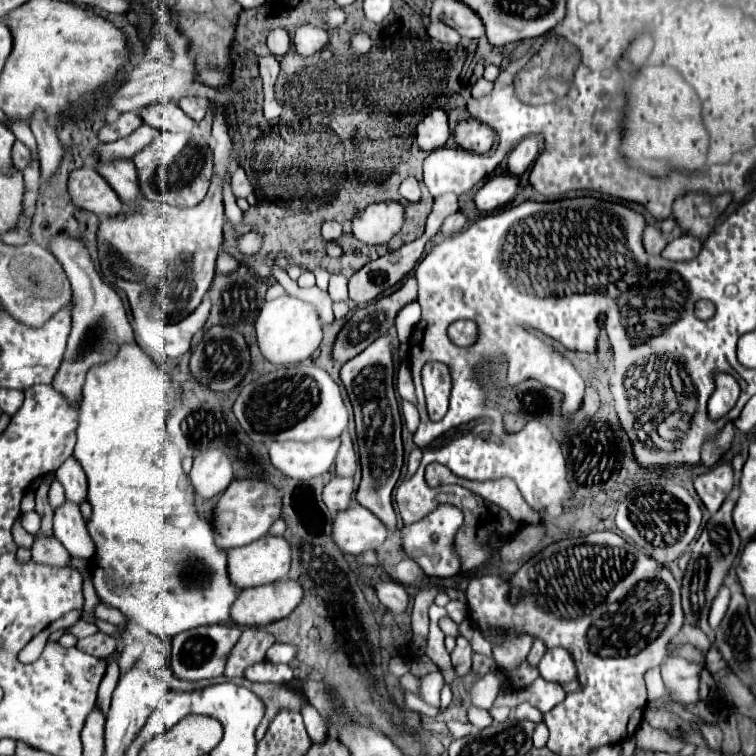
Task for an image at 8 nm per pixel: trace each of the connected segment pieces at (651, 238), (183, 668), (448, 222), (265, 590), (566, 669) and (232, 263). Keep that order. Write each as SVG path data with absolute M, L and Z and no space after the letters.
M648 226L644 230L644 248L648 254L660 254L666 248L668 240L658 226Z
M210 624L210 626L200 626L188 632L182 632L180 636L172 638L172 672L180 680L210 680L216 676L222 676L224 664L228 658L228 652L240 638L240 628L236 624Z
M456 212L456 214L452 214L452 216L448 216L448 218L444 220L444 224L442 224L442 234L446 234L446 236L456 234L456 232L460 232L460 230L466 226L466 222L468 222L466 214L464 214L464 212Z
M292 578L246 588L232 606L232 620L240 626L266 626L286 618L302 598L304 588Z
M548 648L538 664L538 672L548 682L568 682L576 678L576 666L568 650L564 648Z
M222 250L216 260L216 269L222 272L222 274L224 274L224 272L234 272L234 270L236 270L236 264L238 264L238 262L236 262L231 255Z

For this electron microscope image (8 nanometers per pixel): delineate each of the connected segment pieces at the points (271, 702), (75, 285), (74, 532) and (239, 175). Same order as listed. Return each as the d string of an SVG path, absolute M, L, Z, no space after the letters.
M232 678L236 680L240 686L252 690L256 696L260 696L260 700L264 702L266 706L266 714L264 714L264 720L256 729L255 737L259 741L264 736L270 725L272 716L280 710L280 708L294 708L294 710L300 710L302 706L302 698L288 692L286 686L282 684L258 684L258 682L250 682L250 680L240 680L240 678Z
M60 232L50 238L48 246L50 246L50 252L56 256L56 260L62 264L62 268L72 284L72 294L76 296L76 312L72 312L72 332L68 336L68 346L66 346L66 354L64 354L60 372L56 374L56 380L52 382L52 386L58 392L68 394L72 404L78 404L80 388L84 384L84 376L86 376L88 368L92 364L110 360L114 356L116 348L122 342L134 342L134 336L132 336L132 328L128 324L126 310L122 306L120 296L116 294L114 288L110 288L100 278L84 244L76 238L68 236L66 232Z
M66 500L54 510L54 534L72 556L90 560L94 556L94 542L86 532L80 506Z
M238 168L234 174L232 174L232 192L236 198L248 198L250 194L254 194L254 188L244 172L244 168Z

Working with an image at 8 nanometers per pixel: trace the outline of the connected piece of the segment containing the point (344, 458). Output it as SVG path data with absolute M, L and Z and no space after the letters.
M344 432L340 436L340 440L342 440L342 446L340 446L340 452L336 456L336 476L352 478L356 472L356 466L358 466L354 444L352 444L352 438L348 432Z

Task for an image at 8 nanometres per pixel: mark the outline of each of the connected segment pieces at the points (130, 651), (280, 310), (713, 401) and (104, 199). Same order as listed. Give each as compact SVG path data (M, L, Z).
M134 642L134 644L130 644L130 646L126 646L124 648L124 652L122 652L122 656L120 656L120 662L118 662L118 666L120 666L120 674L126 674L134 664L136 664L136 660L138 660L138 656L142 654L142 642Z
M284 294L264 304L256 320L256 338L264 358L272 364L294 364L310 358L322 342L322 320L316 308L304 300Z
M730 374L716 376L716 390L708 400L708 414L712 420L718 420L726 416L738 402L740 396L740 384Z
M82 166L70 172L68 194L74 206L94 212L100 218L116 218L126 214L118 194L92 166Z

